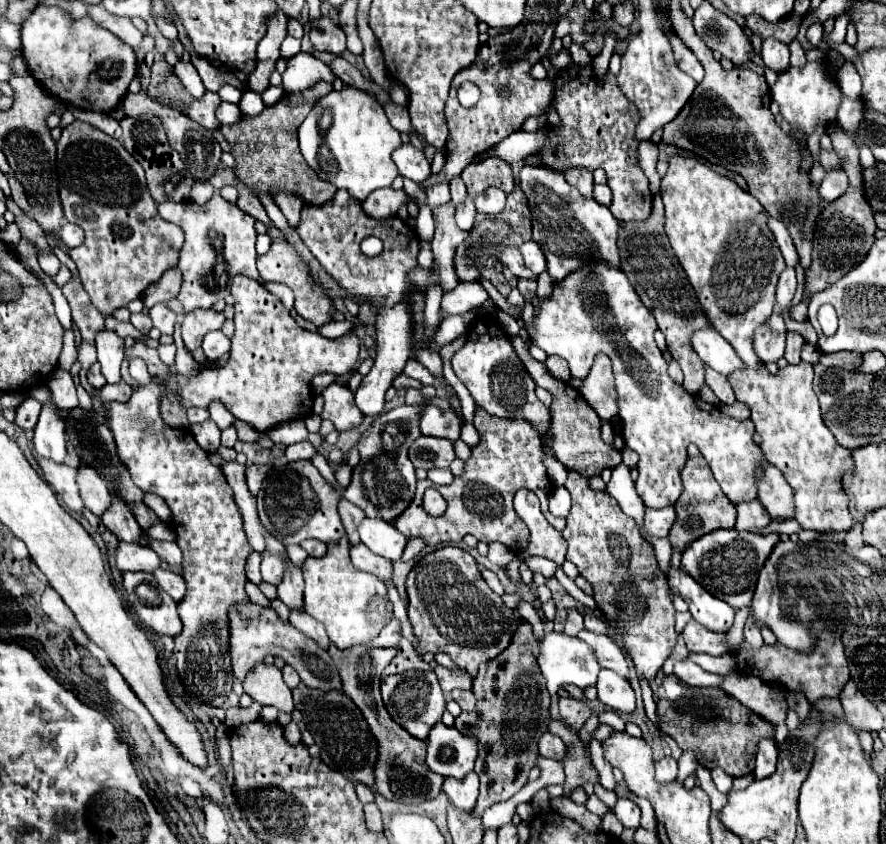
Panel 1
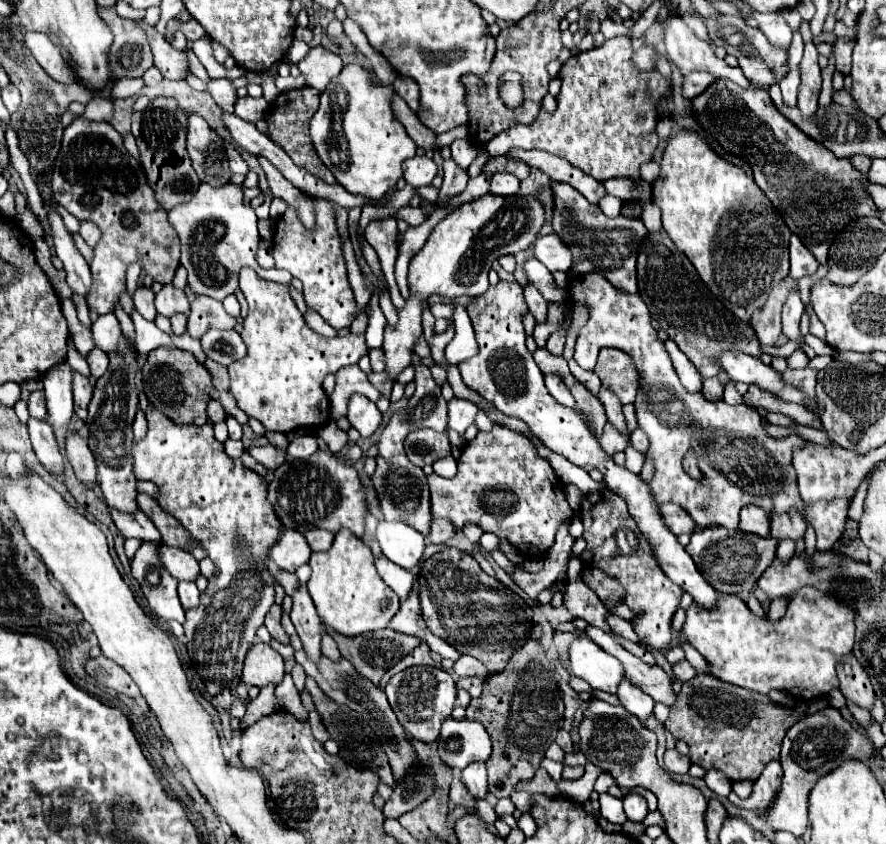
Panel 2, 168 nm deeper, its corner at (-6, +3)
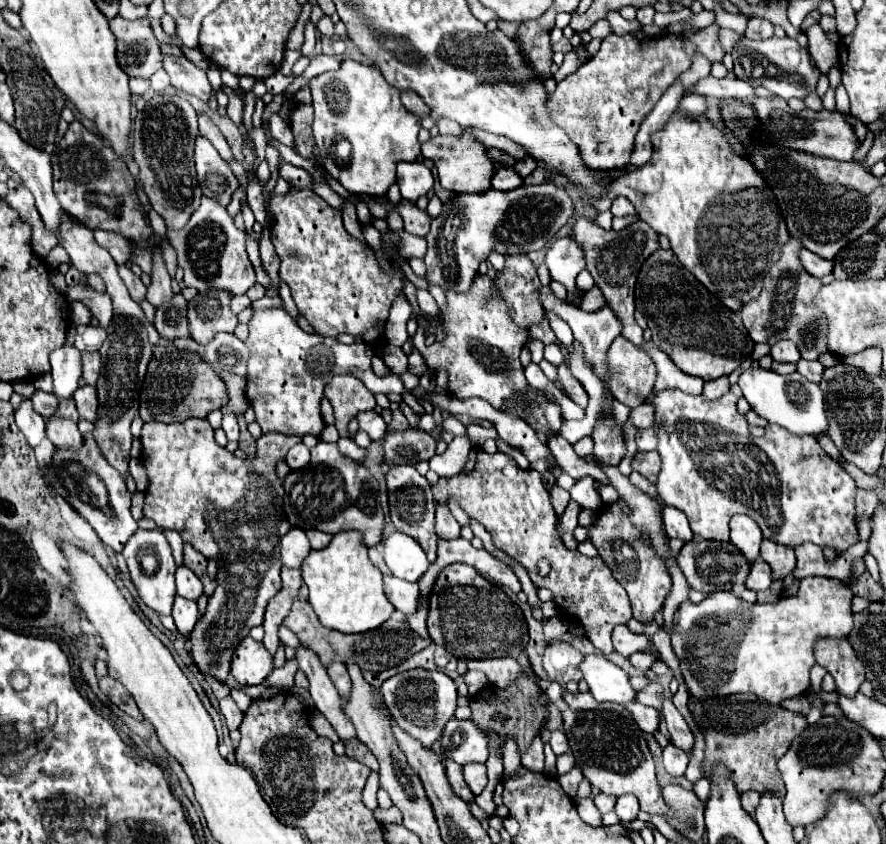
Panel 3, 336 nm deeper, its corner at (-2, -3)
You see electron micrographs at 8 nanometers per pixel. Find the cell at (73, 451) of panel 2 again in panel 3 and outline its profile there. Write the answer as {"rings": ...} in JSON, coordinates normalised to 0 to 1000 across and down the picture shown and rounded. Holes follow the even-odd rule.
{"rings":[[[55,494],[51,499],[51,511],[53,511],[53,518],[60,523],[62,530],[89,532],[89,527],[94,527],[94,518],[87,508],[87,501],[80,496]]]}

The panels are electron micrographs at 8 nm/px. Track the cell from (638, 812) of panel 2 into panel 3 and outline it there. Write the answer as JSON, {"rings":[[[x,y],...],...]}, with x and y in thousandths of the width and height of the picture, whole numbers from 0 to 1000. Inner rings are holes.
{"rings":[[[701,942],[701,944],[696,944],[694,963],[696,963],[696,968],[699,968],[701,973],[714,973],[714,970],[719,970],[721,951],[719,951],[717,944],[712,944],[712,942]]]}

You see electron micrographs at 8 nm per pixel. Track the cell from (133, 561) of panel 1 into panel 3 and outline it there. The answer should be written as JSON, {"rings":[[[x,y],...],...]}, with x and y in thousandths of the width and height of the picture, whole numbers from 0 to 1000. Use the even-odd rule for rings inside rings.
{"rings":[[[209,669],[200,674],[198,686],[200,686],[200,705],[204,705],[209,710],[218,710],[218,712],[222,712],[229,705],[229,691]]]}

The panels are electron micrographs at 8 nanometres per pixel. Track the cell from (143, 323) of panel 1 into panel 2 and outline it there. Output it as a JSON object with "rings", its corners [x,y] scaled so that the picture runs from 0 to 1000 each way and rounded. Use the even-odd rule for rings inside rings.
{"rings":[[[155,340],[152,350],[150,350],[150,357],[152,357],[152,366],[166,378],[166,380],[175,380],[175,361],[173,361],[173,345],[168,340]]]}

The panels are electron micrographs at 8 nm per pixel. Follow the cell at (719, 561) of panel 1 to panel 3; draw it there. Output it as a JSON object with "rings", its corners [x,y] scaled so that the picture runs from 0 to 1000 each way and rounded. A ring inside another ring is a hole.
{"rings":[[[778,641],[771,646],[771,650],[764,658],[764,669],[769,672],[775,691],[780,698],[793,700],[793,703],[807,703],[807,700],[825,700],[827,691],[839,691],[843,686],[843,665],[830,650],[825,643],[814,641]]]}

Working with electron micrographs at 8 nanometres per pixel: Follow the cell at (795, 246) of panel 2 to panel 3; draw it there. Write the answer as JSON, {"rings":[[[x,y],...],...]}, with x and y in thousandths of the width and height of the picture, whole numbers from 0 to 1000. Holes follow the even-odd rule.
{"rings":[[[906,295],[904,302],[904,309],[906,309],[906,316],[918,326],[918,328],[931,328],[940,321],[940,309],[938,307],[929,307],[911,295]]]}

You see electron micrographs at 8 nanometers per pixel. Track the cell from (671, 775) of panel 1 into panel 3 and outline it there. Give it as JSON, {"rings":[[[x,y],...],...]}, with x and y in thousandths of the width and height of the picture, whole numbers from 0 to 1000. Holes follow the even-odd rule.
{"rings":[[[753,883],[748,887],[748,906],[753,911],[755,918],[760,921],[769,921],[775,911],[775,904],[778,904],[778,895],[771,892],[769,887],[762,887],[762,883]]]}

